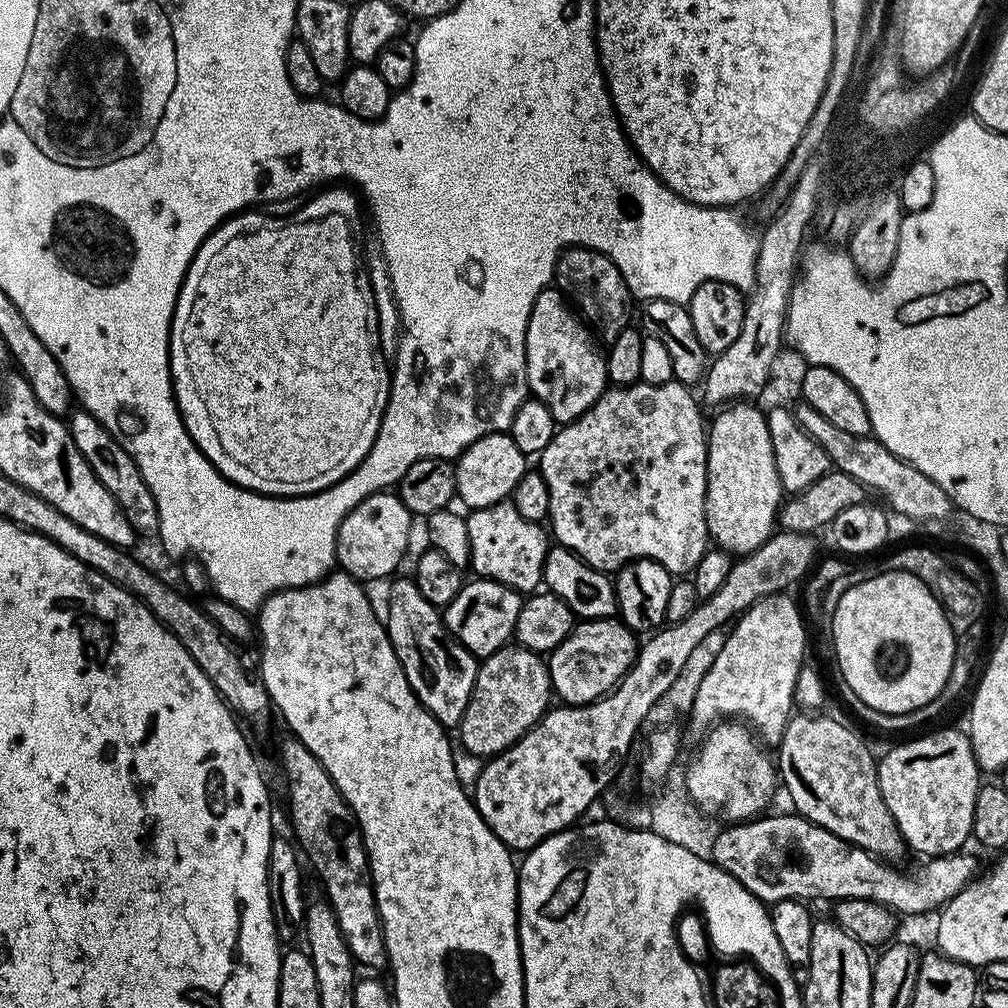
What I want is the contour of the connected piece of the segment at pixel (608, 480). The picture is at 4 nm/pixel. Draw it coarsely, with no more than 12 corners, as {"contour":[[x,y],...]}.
{"contour":[[609,386],[539,453],[550,532],[609,574],[710,544],[693,389]]}

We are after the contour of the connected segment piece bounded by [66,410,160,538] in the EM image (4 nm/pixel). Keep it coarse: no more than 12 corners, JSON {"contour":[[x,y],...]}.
{"contour":[[86,411],[68,432],[98,482],[144,538],[158,502],[134,458]]}

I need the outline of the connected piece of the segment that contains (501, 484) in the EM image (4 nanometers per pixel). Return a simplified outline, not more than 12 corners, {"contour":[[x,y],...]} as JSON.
{"contour":[[508,432],[479,436],[455,461],[465,509],[507,501],[526,470]]}

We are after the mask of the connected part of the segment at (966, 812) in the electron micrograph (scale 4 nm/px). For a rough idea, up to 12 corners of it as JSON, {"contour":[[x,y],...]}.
{"contour":[[948,728],[878,760],[882,798],[924,858],[969,843],[982,783]]}

